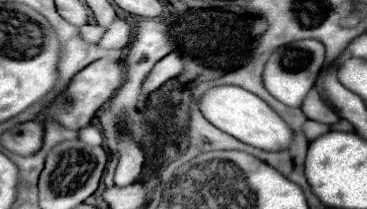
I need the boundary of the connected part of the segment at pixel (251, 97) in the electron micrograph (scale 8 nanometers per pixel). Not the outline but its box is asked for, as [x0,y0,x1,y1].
[200,86,292,152]

